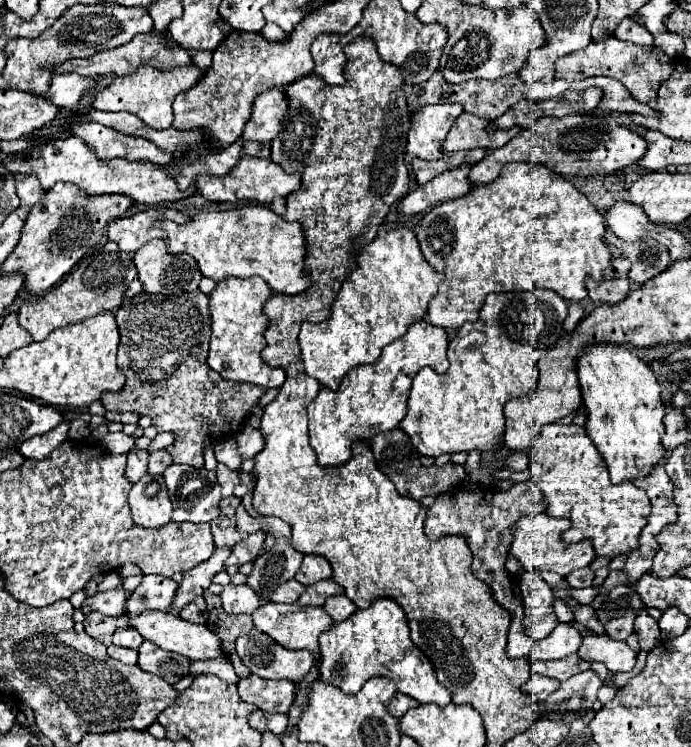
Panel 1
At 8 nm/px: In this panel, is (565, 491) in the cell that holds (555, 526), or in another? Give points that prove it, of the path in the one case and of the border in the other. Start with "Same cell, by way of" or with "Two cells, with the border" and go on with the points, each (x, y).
Two cells, with the border (546, 512), (553, 517), (568, 517), (568, 520), (571, 520), (571, 528), (566, 533), (563, 533), (562, 538), (568, 544), (575, 544), (578, 542)

